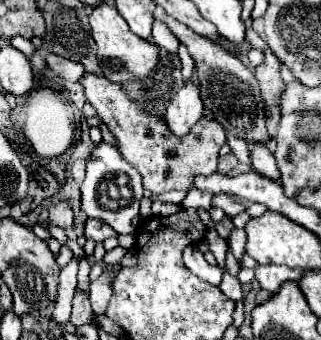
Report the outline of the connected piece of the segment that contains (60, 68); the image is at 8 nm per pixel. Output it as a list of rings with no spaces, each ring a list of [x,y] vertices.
[[[48,55],[46,57],[46,61],[48,61],[48,67],[56,73],[56,75],[60,75],[62,79],[66,79],[66,81],[80,81],[82,77],[84,77],[84,65],[80,65],[80,63],[76,63],[76,61],[70,61],[70,59],[64,59],[64,57],[60,57],[60,55]]]

